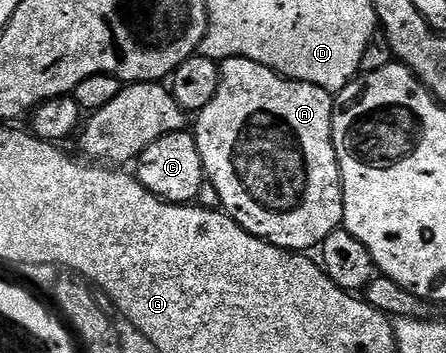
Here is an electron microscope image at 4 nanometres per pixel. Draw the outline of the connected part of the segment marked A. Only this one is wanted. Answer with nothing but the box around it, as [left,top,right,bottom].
[193,56,343,253]

